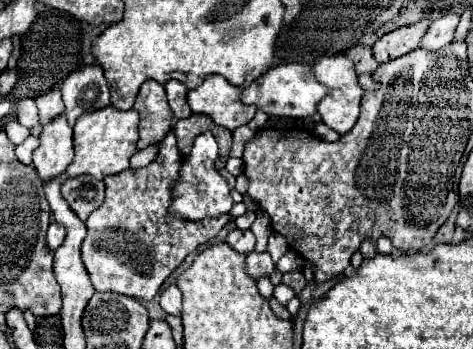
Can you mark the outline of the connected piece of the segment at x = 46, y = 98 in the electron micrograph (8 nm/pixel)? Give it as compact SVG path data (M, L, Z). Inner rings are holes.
M52 89L52 91L36 97L36 105L40 111L40 123L42 125L46 125L48 121L54 121L56 117L60 117L64 113L64 103L62 103L58 89Z

